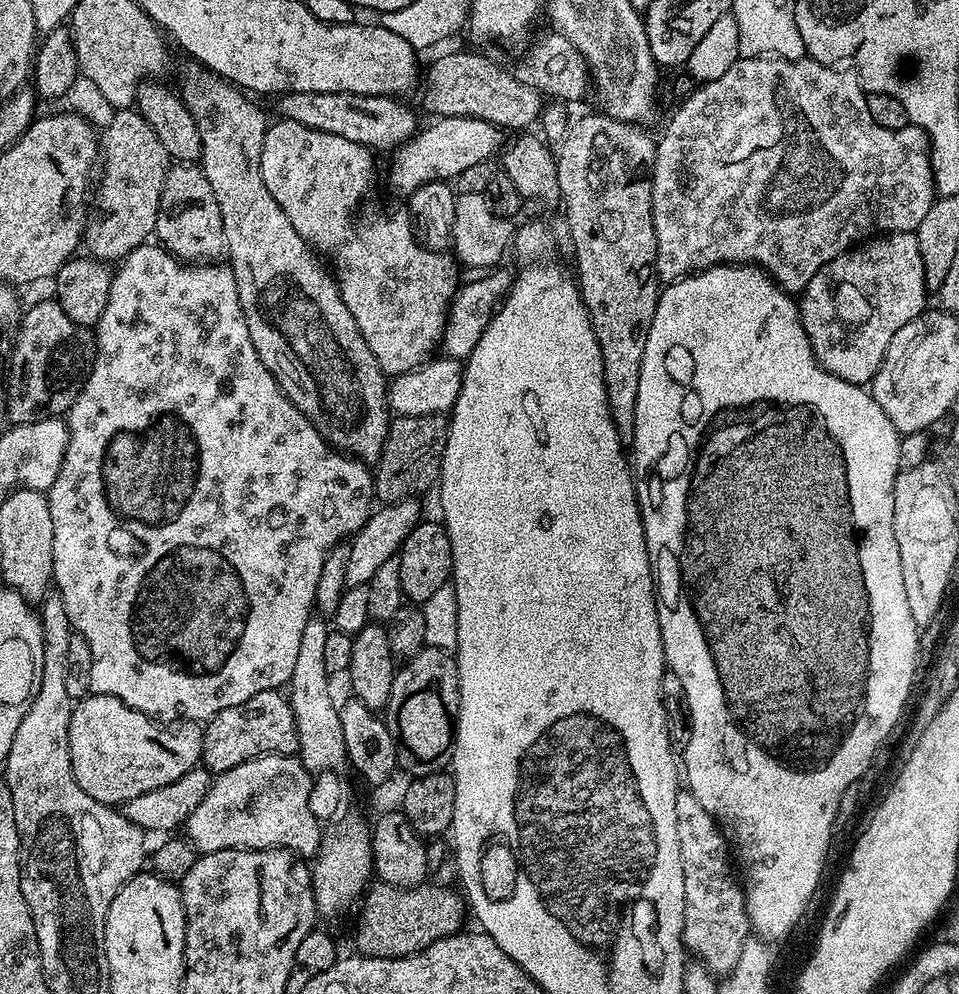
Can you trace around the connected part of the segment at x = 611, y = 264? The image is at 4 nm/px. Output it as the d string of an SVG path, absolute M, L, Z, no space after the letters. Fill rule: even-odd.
M597 114L597 116L584 116L581 120L571 121L570 127L565 131L562 139L559 141L558 147L555 149L554 155L556 157L556 169L558 170L558 186L560 187L560 198L562 201L562 209L564 208L564 216L568 219L568 228L572 231L572 248L576 251L576 272L574 268L574 276L578 281L578 287L580 289L580 299L584 301L584 308L588 312L588 317L592 323L592 329L594 334L598 338L598 346L600 347L600 353L602 354L602 366L604 367L604 385L606 386L606 398L608 399L608 405L610 406L610 414L612 420L616 424L616 429L620 435L620 439L625 442L631 442L634 438L634 406L638 406L638 374L642 374L642 354L646 354L646 334L650 334L650 322L654 322L654 310L656 309L656 302L658 299L658 277L656 275L656 235L654 234L654 218L652 217L652 167L656 161L656 146L657 141L651 140L650 137L644 133L645 129L638 124L627 124L621 120L615 120L612 116L605 116L603 114Z

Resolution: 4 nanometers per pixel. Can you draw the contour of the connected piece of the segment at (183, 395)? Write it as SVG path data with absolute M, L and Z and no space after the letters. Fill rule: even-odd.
M145 242L140 244L127 257L119 261L118 267L115 269L112 284L108 287L108 296L104 299L104 309L94 325L94 339L96 342L96 355L92 358L90 371L83 377L80 391L76 394L76 400L66 413L66 423L68 426L68 438L76 438L76 442L82 446L82 450L90 450L88 454L92 454L92 448L94 448L94 456L100 456L100 452L102 452L102 460L100 458L96 460L98 470L92 468L94 466L92 460L88 462L90 464L90 472L98 472L100 474L98 478L92 478L92 480L98 480L96 484L98 484L98 492L100 494L94 494L98 498L90 500L94 506L78 508L78 512L82 512L84 516L74 516L72 494L68 496L68 472L60 474L58 478L54 478L54 482L46 489L48 505L50 506L50 522L54 522L54 558L52 559L54 588L66 606L66 614L70 618L73 629L80 632L82 638L86 638L86 642L90 646L90 654L92 655L90 689L95 695L118 698L122 702L126 702L126 706L130 706L134 710L152 717L157 722L207 722L212 719L214 714L218 714L230 706L246 703L250 698L254 698L254 694L283 689L283 684L285 687L291 681L294 674L294 661L298 659L298 646L302 642L302 630L306 630L306 622L314 615L318 578L322 578L322 566L326 562L330 550L334 550L336 544L355 536L361 526L368 521L368 517L372 515L374 511L374 476L365 461L357 460L333 448L328 441L324 440L322 434L318 434L316 427L308 421L306 414L302 414L302 410L298 410L289 402L284 391L278 386L278 382L266 370L266 366L262 366L262 358L258 358L258 350L254 350L254 342L250 342L250 330L246 326L246 318L242 314L242 306L238 298L238 286L234 282L232 269L227 263L185 262L177 260L165 248L157 246L155 243ZM110 472L114 474L112 478L116 480L116 494L112 494L112 496L108 494L110 490L104 488L106 478L110 478L110 476L104 476L104 474L110 474ZM114 498L116 498L116 512L110 512L112 510L110 508L112 506L110 500L114 500Z

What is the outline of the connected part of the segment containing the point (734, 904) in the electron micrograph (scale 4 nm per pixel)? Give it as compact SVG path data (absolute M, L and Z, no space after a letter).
M677 791L674 814L678 822L678 850L682 858L684 879L684 947L697 961L703 963L714 977L724 978L734 972L735 964L742 954L743 944L750 937L748 915L744 909L744 890L737 873L736 876L732 873L734 860L730 855L730 844L715 818L709 814L706 806L702 806L702 802L698 802L698 798L694 798L692 792Z

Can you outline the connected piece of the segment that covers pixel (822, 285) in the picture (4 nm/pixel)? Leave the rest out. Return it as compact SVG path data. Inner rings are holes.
M889 232L887 234L880 234L875 238L869 239L867 242L861 243L859 246L849 248L847 252L843 252L841 256L834 258L826 266L822 266L822 270L818 270L818 274L814 274L814 278L810 278L810 282L798 296L800 321L806 330L806 338L810 340L810 346L816 355L816 363L830 374L834 374L851 384L859 384L861 386L871 385L874 374L880 369L880 363L884 360L886 346L890 346L890 338L894 338L894 334L898 334L898 330L902 330L902 326L906 326L906 322L918 318L918 314L925 311L926 303L924 304L924 299L927 296L930 296L930 292L924 286L922 250L918 250L918 238L915 232Z

